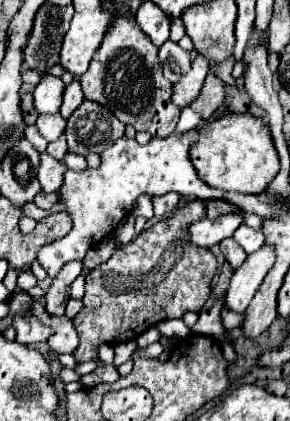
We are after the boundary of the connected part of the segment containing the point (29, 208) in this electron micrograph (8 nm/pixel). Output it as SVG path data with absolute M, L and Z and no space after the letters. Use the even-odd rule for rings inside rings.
M28 202L28 204L24 204L22 212L24 212L24 216L28 216L28 218L34 218L36 222L40 222L42 218L46 218L46 216L48 216L48 212L46 212L46 210L40 210L40 208L38 208L34 202Z

